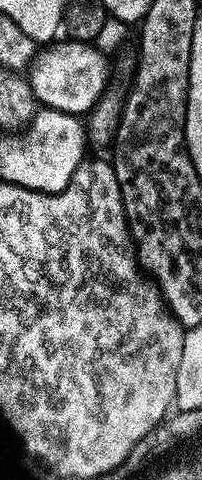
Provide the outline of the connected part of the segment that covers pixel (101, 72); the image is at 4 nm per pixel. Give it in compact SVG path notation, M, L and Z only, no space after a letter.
M55 42L35 54L34 62L28 68L28 80L34 98L43 108L82 117L107 94L106 78L110 75L110 67L106 64L108 59L89 42L62 42Z

